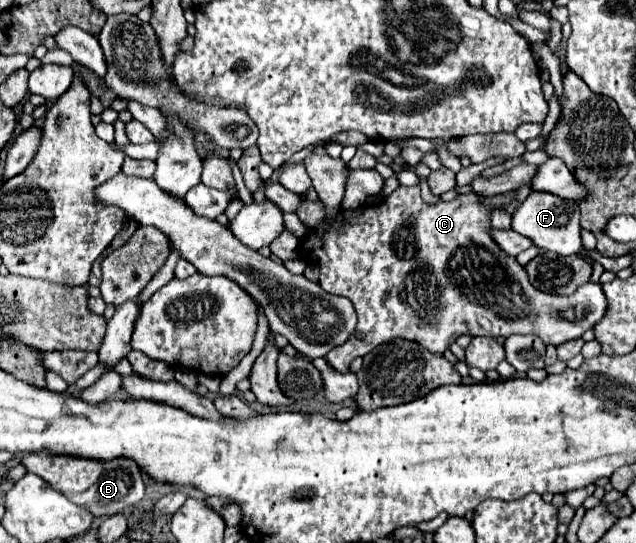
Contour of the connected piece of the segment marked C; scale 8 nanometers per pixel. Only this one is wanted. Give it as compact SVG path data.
M523 183L513 193L515 199L505 205L487 205L483 203L483 197L475 193L459 195L449 203L439 201L431 205L421 199L419 185L397 187L389 197L385 197L377 205L363 205L351 211L339 211L331 223L331 229L323 237L317 235L317 227L323 221L321 201L309 203L307 199L303 199L303 203L297 209L297 215L309 227L309 231L303 235L303 239L299 239L301 253L315 265L319 265L319 285L327 293L351 299L359 317L355 333L341 347L331 349L327 361L337 371L349 371L349 365L355 357L367 355L377 345L393 337L407 337L421 343L425 349L433 353L443 353L449 347L449 343L453 343L463 333L485 337L535 333L545 341L545 345L561 345L565 341L581 337L587 329L593 329L595 323L599 323L607 313L607 297L603 295L601 283L589 281L569 297L547 295L543 291L537 291L529 283L525 267L519 265L515 257L505 255L505 251L499 251L495 239L491 239L491 213L495 209L513 213L519 207L519 203L531 193L531 185Z

